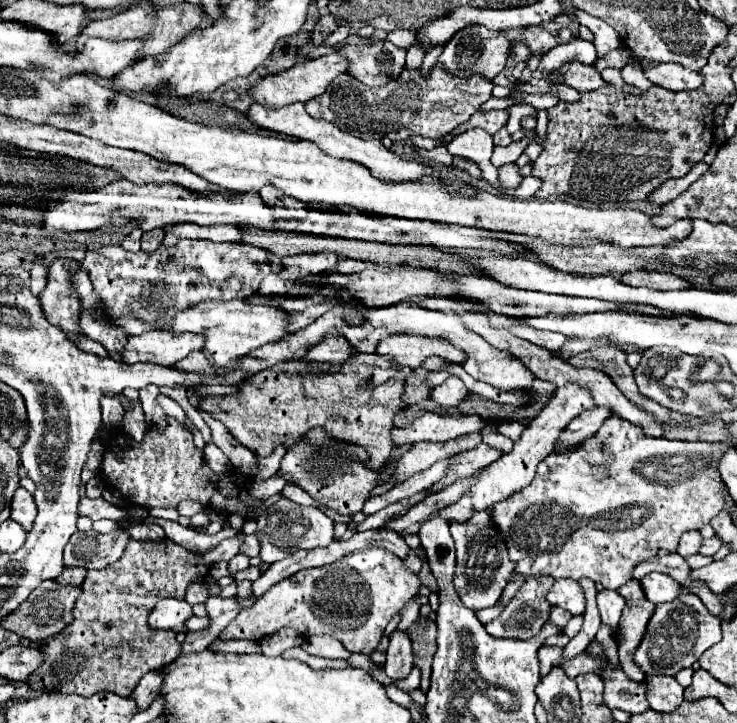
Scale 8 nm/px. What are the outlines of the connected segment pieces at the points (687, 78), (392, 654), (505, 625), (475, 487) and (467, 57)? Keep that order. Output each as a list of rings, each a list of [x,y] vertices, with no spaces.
[[[642,64],[644,74],[658,86],[666,90],[696,90],[704,84],[704,78],[700,72],[688,70],[680,64],[656,64],[648,66]]]
[[[394,630],[390,634],[390,646],[388,646],[388,658],[384,664],[384,672],[388,674],[390,680],[398,682],[410,674],[412,666],[414,666],[412,644],[408,640],[408,634]]]
[[[526,580],[502,614],[484,626],[486,632],[494,638],[534,638],[550,616],[546,592],[552,588],[552,582],[554,580]]]
[[[566,384],[566,386],[558,388],[554,400],[550,400],[550,404],[524,428],[520,440],[514,442],[514,448],[508,454],[502,454],[488,468],[484,468],[480,472],[478,480],[462,494],[460,500],[456,500],[454,504],[450,504],[450,506],[434,512],[434,514],[430,514],[430,518],[438,516],[438,518],[444,518],[446,522],[466,522],[472,518],[474,512],[488,510],[494,504],[510,498],[514,492],[524,490],[526,484],[530,484],[534,480],[536,466],[548,454],[554,452],[554,444],[558,442],[558,436],[566,428],[566,424],[570,424],[578,414],[582,414],[582,410],[588,410],[592,406],[594,406],[594,400],[590,400],[590,392],[586,392],[586,388],[574,388],[574,384]]]
[[[482,26],[464,28],[462,32],[458,32],[458,36],[454,36],[454,40],[450,40],[450,44],[446,44],[444,52],[438,58],[438,64],[442,64],[446,72],[458,78],[470,78],[472,74],[478,74],[486,80],[492,80],[504,70],[508,58],[508,44],[510,42],[504,38],[502,32],[490,32]]]

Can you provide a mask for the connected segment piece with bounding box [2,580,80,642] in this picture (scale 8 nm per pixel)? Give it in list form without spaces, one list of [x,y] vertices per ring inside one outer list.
[[[46,580],[28,596],[26,602],[20,604],[20,608],[16,612],[6,616],[2,626],[6,630],[18,634],[24,640],[44,642],[50,636],[58,634],[66,624],[70,624],[70,620],[72,620],[72,606],[74,606],[74,600],[78,598],[78,592],[80,592],[80,586],[60,586],[54,580]]]

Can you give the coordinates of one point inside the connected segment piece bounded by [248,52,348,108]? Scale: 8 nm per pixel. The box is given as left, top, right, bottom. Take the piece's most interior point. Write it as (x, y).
(310, 78)

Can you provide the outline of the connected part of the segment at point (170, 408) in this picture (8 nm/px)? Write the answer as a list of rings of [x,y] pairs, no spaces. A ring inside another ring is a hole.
[[[160,394],[160,396],[158,396],[158,404],[164,408],[164,412],[166,412],[170,418],[178,420],[180,426],[184,426],[186,430],[190,430],[190,426],[188,426],[188,422],[186,422],[186,414],[184,414],[184,410],[180,408],[180,404],[178,404],[176,400],[172,400],[172,398]]]

